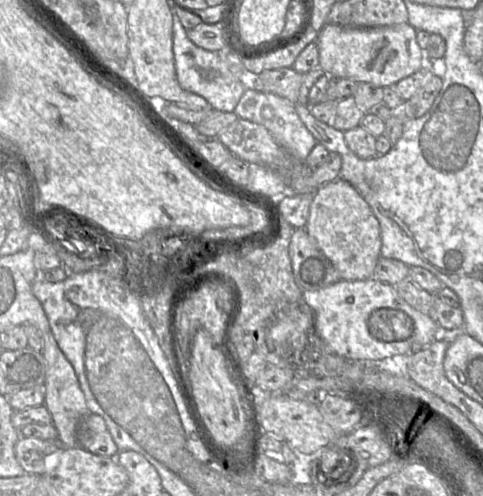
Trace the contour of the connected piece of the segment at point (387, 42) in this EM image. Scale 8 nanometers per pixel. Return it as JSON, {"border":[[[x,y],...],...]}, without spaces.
{"border":[[[409,23],[388,27],[325,24],[316,39],[319,67],[330,77],[348,78],[380,87],[394,86],[426,65],[426,55],[416,41],[416,32]]]}

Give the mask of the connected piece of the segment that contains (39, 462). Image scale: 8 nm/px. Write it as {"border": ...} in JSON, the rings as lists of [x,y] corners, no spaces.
{"border":[[[21,436],[15,444],[15,456],[27,474],[43,475],[57,467],[64,448],[58,439]]]}

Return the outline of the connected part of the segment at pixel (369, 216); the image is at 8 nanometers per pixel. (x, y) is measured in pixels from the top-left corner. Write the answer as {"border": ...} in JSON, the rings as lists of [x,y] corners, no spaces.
{"border":[[[337,178],[316,189],[312,194],[305,229],[335,266],[340,279],[355,281],[373,278],[381,256],[380,225],[371,207],[351,184]]]}

